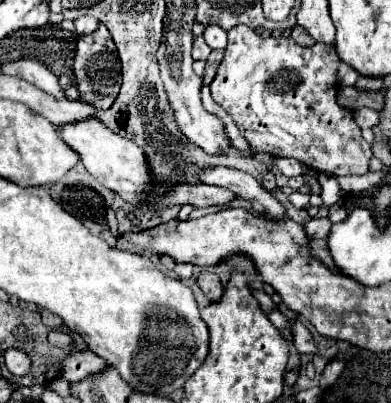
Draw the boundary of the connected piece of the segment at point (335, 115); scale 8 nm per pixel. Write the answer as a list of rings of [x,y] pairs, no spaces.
[[[240,25],[228,31],[224,59],[210,91],[250,141],[252,153],[294,157],[302,165],[334,177],[364,175],[372,147],[362,139],[352,111],[336,103],[338,65],[334,45],[302,47],[290,37],[262,37]]]

